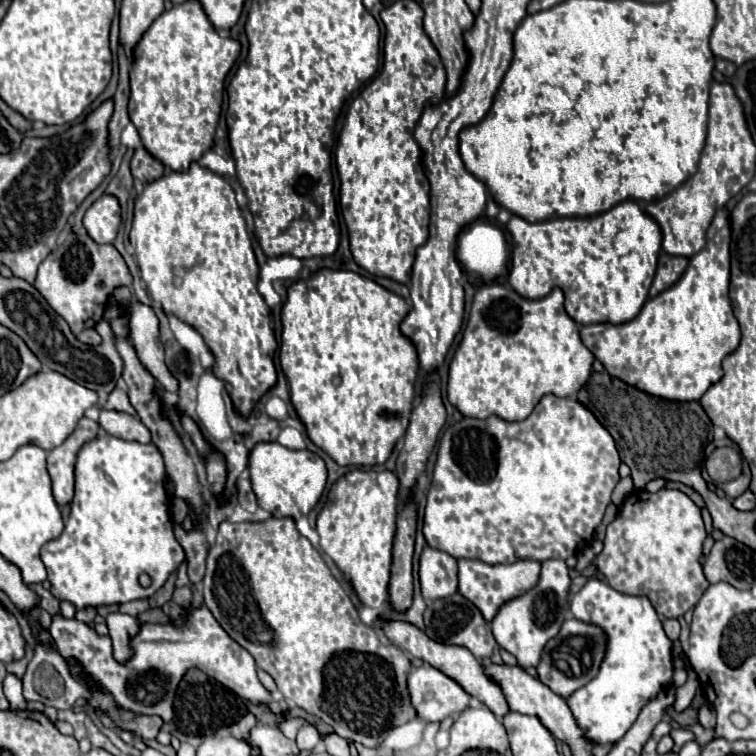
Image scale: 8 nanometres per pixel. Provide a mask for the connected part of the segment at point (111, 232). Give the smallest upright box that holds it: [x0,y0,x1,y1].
[84,195,120,243]

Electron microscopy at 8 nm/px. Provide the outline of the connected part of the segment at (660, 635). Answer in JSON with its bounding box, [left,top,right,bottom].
[564,579,672,745]

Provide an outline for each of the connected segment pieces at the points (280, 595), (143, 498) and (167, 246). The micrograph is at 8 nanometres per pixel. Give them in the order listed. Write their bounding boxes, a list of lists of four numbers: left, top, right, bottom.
[[204,517,416,747],[40,435,184,609],[130,163,276,415]]

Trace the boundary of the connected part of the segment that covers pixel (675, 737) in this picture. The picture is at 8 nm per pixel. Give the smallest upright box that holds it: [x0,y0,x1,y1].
[670,727,696,751]

